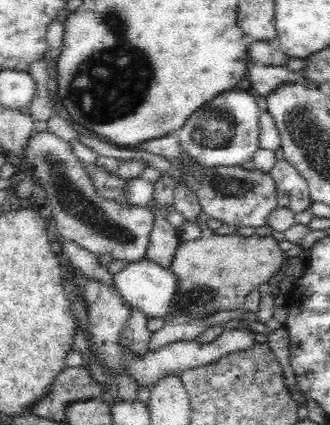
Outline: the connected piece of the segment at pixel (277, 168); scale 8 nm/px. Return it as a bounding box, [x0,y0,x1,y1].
[269,158,312,214]

